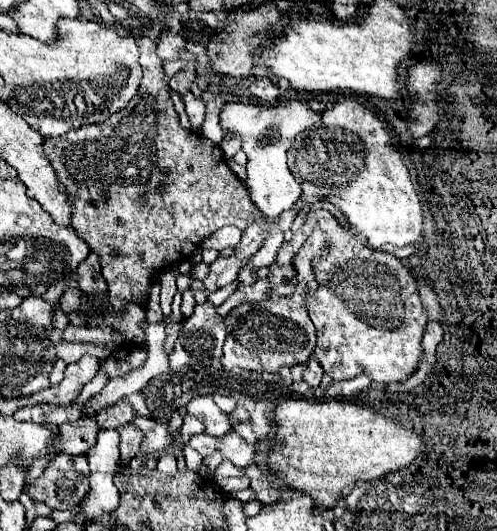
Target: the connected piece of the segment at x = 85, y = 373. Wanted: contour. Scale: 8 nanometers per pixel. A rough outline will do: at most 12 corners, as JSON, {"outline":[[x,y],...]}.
{"outline":[[83,355],[67,365],[59,385],[39,391],[39,403],[71,403],[99,371]]}

